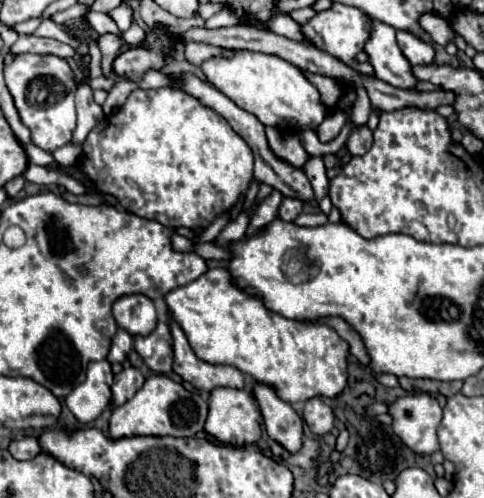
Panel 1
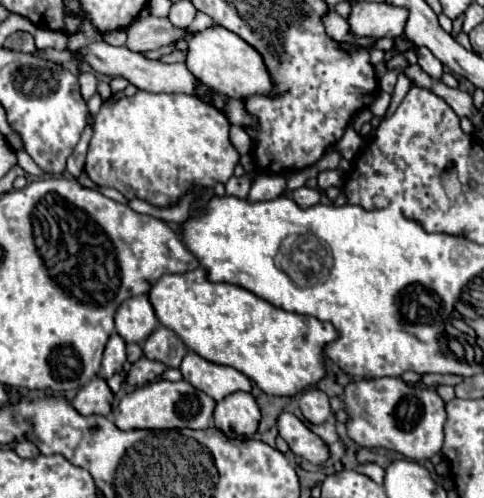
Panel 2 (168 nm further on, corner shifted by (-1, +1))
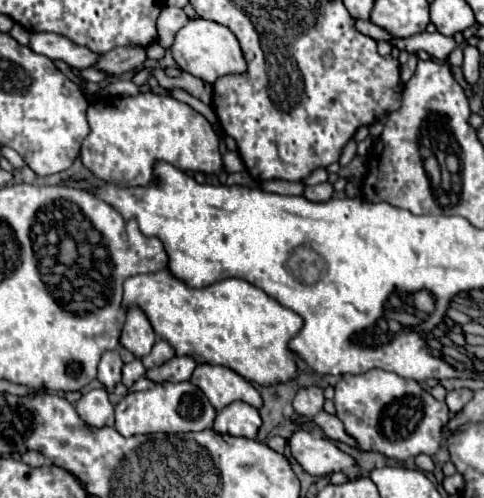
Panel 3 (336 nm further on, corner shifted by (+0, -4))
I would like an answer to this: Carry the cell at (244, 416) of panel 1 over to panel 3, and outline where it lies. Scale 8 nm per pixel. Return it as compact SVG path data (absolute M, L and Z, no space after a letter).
M238 400L238 402L232 402L230 406L222 408L216 414L214 430L220 434L230 434L230 436L256 438L260 424L262 424L262 420L260 420L258 410L242 400Z

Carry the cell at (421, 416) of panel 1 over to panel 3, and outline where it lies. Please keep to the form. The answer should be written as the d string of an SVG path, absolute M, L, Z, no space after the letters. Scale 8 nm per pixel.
M370 370L366 374L344 374L342 380L336 384L336 396L334 396L336 416L344 424L344 430L348 436L352 436L360 450L364 452L380 452L384 456L392 456L398 460L416 458L418 454L434 456L442 442L444 442L444 426L450 420L450 410L444 402L438 402L426 392L416 380L400 378L392 372L384 370Z

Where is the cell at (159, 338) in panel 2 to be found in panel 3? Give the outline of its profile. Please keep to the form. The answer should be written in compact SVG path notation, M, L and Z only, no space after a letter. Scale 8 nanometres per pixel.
M158 340L158 342L152 346L150 354L146 354L146 356L140 358L140 360L142 360L144 368L154 368L154 366L160 366L160 364L168 362L170 358L174 358L174 348L172 348L166 340Z

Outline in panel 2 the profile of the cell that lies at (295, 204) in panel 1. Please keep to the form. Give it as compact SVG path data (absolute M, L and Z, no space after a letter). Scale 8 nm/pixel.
M299 187L291 193L291 197L301 205L301 207L311 207L317 205L321 199L321 191L319 189L311 189L311 187Z

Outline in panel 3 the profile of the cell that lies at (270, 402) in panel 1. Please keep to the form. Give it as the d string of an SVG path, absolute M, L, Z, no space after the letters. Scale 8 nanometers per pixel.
M300 428L288 438L288 444L296 462L312 476L346 472L352 480L358 478L360 468L356 466L354 458L338 450L338 446L328 438L320 438Z

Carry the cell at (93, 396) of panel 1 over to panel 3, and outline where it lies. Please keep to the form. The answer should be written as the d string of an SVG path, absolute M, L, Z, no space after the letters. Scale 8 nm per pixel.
M92 388L76 402L78 416L90 426L114 426L114 405L104 388Z

